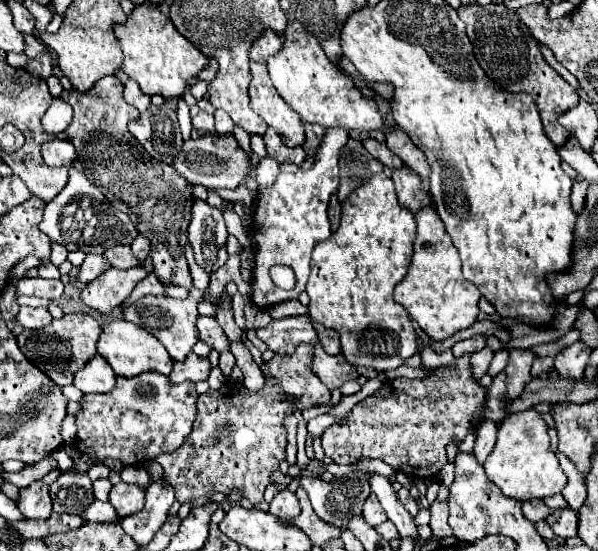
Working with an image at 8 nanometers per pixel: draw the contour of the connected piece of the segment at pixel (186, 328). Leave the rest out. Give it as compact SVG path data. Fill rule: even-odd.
M197 288L189 290L189 296L185 300L177 300L177 298L167 298L167 296L145 296L143 300L139 300L139 304L133 306L125 306L123 308L123 316L129 322L135 322L139 326L143 326L147 332L151 332L169 352L169 356L173 360L185 360L187 354L191 352L191 348L195 346L195 342L199 340L199 332L197 332L197 306L203 298L203 292L199 292Z

